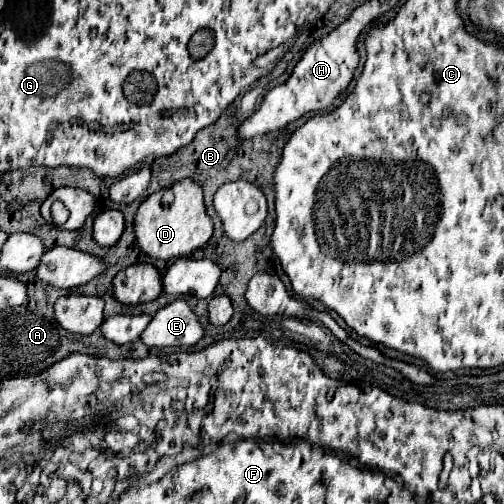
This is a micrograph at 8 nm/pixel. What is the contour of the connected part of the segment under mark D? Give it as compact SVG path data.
M190 177L180 179L172 185L172 191L174 191L172 207L162 207L164 191L156 191L140 205L136 215L136 241L140 249L152 259L170 261L174 257L184 255L190 257L196 249L210 241L214 231L214 221L206 215L204 189L196 179Z

